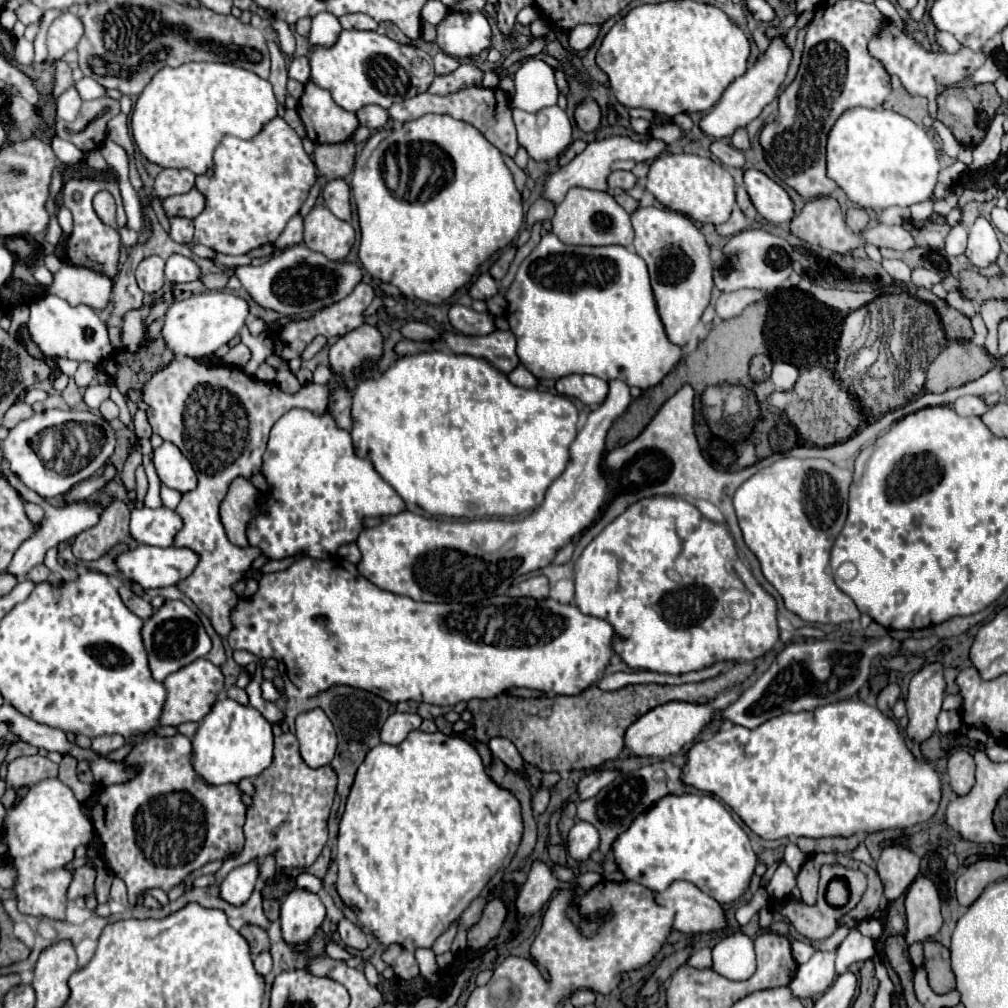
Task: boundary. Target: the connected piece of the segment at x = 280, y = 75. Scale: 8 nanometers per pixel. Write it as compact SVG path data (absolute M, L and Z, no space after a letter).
M268 41L268 49L270 49L270 59L272 59L272 67L270 67L268 81L272 83L272 89L274 89L276 99L280 103L284 103L284 97L286 97L286 81L288 81L284 55L282 55L280 47L274 41Z

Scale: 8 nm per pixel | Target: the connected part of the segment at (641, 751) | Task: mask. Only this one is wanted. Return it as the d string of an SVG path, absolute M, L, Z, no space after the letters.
M672 701L672 703L664 703L652 711L648 711L646 715L642 715L628 731L626 731L626 747L632 749L634 755L642 757L642 755L652 755L652 757L668 757L674 755L682 749L682 745L690 743L714 717L714 711L710 707L710 703L706 705L694 705L694 703L680 703L680 701Z

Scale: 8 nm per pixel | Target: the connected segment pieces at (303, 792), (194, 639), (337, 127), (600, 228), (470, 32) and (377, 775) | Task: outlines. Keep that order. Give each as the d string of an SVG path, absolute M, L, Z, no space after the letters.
M292 733L274 737L274 759L260 777L252 779L254 795L252 807L246 811L244 823L244 849L238 859L224 861L222 869L214 875L202 875L194 881L196 887L208 887L214 881L222 881L228 871L244 865L252 859L264 859L274 853L276 863L282 869L306 869L320 855L328 841L328 815L336 793L336 773L330 765L312 769L298 753L298 739Z
M166 601L142 627L142 639L148 651L150 671L156 681L164 681L170 673L176 673L178 669L190 665L192 661L204 657L212 643L206 635L198 615L182 601Z
M306 83L306 89L298 101L300 119L314 143L342 143L348 141L358 129L354 113L340 109L328 91L314 83Z
M570 189L552 217L552 233L568 245L624 245L630 247L634 229L630 215L614 201L610 193L590 189Z
M448 9L448 15L436 25L436 29L436 43L450 57L476 57L492 43L492 29L484 13L458 13Z
M420 729L412 731L400 745L386 745L380 743L374 749L368 751L366 759L358 767L356 781L352 785L352 791L346 801L346 811L342 815L342 833L338 833L338 851L334 857L334 863L338 865L338 881L336 889L340 899L356 909L358 919L374 933L374 937L382 945L400 943L408 951L414 951L416 947L432 947L436 937L452 925L462 911L480 895L480 891L486 887L486 883L496 875L496 871L504 865L506 857L512 853L512 849L522 839L522 815L520 815L520 803L518 799L508 791L498 787L492 777L486 773L482 759L474 745L470 745L466 739L458 735L444 735L440 731L436 733L424 733Z

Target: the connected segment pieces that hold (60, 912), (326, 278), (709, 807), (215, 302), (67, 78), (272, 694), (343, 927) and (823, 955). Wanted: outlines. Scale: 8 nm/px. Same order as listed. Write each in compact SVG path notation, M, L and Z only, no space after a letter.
M44 779L38 785L34 785L32 789L28 789L28 793L24 795L24 799L18 805L12 805L6 811L6 819L4 819L4 839L8 843L8 855L6 859L16 867L18 871L18 881L12 887L12 891L18 897L18 909L26 915L34 915L34 917L50 917L50 919L64 919L64 909L66 909L66 889L72 881L72 873L64 869L64 865L68 861L74 859L74 849L78 845L88 845L94 837L92 825L86 819L86 815L80 809L80 801L74 797L72 789L68 785L64 785L58 779Z
M292 245L278 251L258 267L246 265L234 269L234 275L240 279L254 303L284 317L296 317L312 315L314 311L348 297L348 293L352 293L352 289L362 281L362 267L358 263L332 261L322 253L310 251L306 245Z
M668 795L660 797L648 813L640 813L632 825L616 837L612 843L612 853L618 869L624 873L628 881L640 883L650 891L664 891L674 881L688 881L696 885L700 891L708 893L718 903L732 903L738 899L750 885L756 867L756 853L750 847L748 835L740 829L740 825L732 819L730 811L712 795Z
M212 291L204 295L192 295L182 301L174 301L166 315L162 325L162 337L172 349L174 357L192 357L202 359L206 355L212 355L220 345L226 345L244 325L248 317L248 303L236 295Z
M58 61L58 69L54 75L54 85L52 85L52 99L56 101L72 85L74 85L74 79L72 79L70 67L64 61Z
M262 681L260 689L262 689L262 697L264 697L266 701L278 703L278 699L280 699L280 693L278 693L278 691L276 691L276 687L272 685L272 681Z
M340 919L338 923L338 933L340 933L340 939L346 947L354 947L354 949L366 949L368 947L368 937L366 933L354 925L350 919Z
M816 951L810 961L796 967L796 973L792 981L788 983L790 991L798 999L814 999L828 991L828 987L834 983L836 971L834 971L834 953L828 951Z

